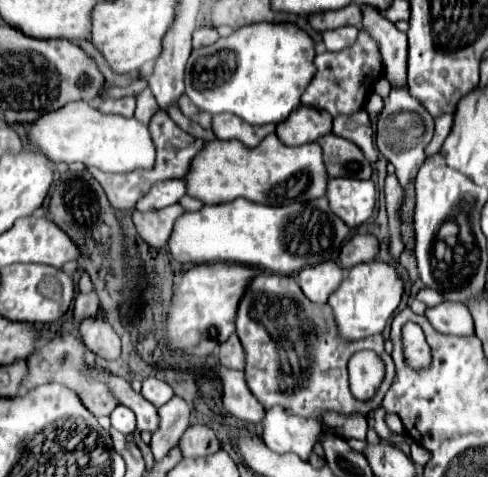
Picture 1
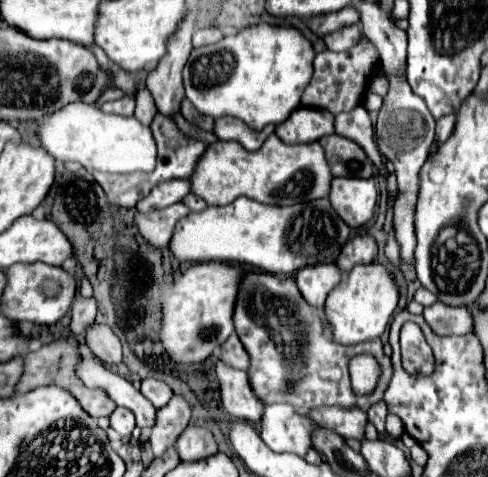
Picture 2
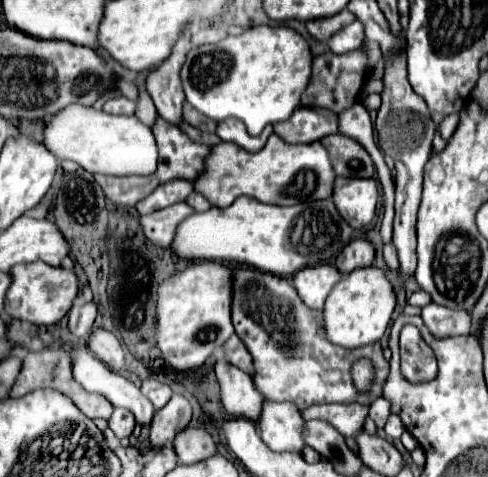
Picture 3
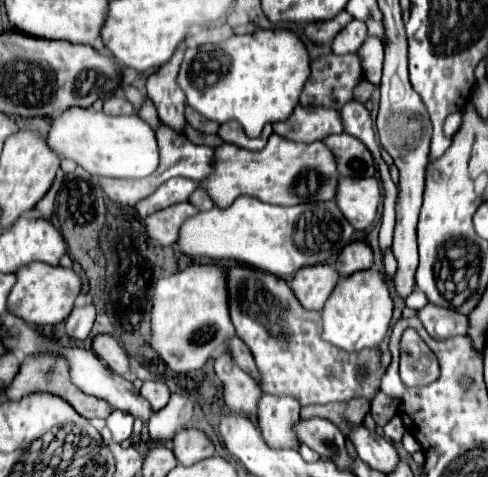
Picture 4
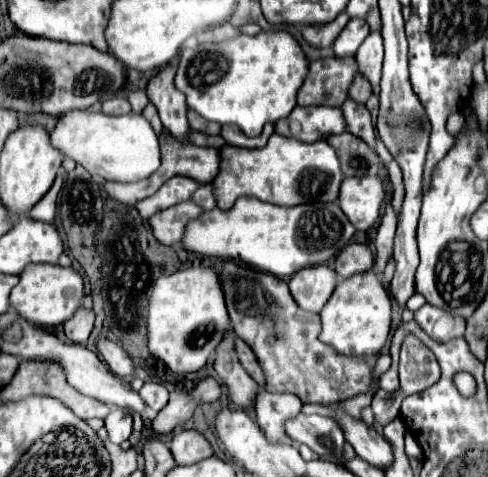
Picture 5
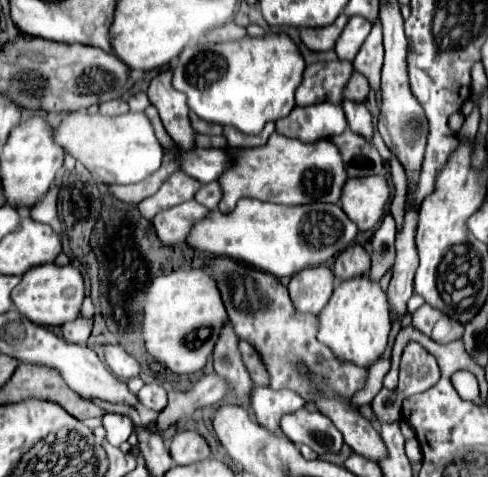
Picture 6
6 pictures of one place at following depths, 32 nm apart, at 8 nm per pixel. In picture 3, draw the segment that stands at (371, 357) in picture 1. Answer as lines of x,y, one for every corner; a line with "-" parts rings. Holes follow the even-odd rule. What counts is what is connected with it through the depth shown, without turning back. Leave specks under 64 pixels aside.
358,360
358,362
354,364
354,368
352,368
352,376
354,376
356,388
360,388
360,390
368,388
368,384
370,384
370,380
372,380
372,376
374,376
372,364
370,364
368,360

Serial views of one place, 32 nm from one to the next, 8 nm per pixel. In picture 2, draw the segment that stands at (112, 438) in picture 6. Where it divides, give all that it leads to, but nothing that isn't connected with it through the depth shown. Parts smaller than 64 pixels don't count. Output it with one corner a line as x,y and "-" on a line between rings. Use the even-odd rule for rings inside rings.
116,408
114,412
112,412
112,418
110,418
110,424
112,424
112,428
122,436
122,438
128,438
130,434
132,434
132,430
134,430
134,416
132,416
132,412
128,410
128,408

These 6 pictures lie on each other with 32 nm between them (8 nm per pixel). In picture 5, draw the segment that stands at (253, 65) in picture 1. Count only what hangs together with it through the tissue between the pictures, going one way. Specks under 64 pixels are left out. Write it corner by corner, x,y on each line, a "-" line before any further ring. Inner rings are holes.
260,32
258,36
242,34
222,44
186,46
174,84
186,94
188,108
208,122
236,124
246,136
256,136
266,122
276,122
292,112
306,72
306,56
288,32

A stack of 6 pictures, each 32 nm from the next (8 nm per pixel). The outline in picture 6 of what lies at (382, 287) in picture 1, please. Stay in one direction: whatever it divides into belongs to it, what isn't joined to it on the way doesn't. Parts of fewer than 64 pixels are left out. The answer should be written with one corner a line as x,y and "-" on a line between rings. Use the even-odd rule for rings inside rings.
358,276
354,280
346,280
334,288
332,298
318,314
318,340
326,344
336,360
352,362
360,368
370,368
376,364
388,344
390,334
390,314
386,294
380,284
370,282
366,276

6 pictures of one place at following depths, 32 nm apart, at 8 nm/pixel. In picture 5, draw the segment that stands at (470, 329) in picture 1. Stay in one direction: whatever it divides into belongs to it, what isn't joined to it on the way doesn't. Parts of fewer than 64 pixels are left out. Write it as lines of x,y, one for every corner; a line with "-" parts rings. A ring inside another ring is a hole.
424,304
420,310
416,310
414,320
430,338
438,342
460,338
464,336
464,328
466,328
466,322
462,318
456,318
440,308
434,308
432,304

